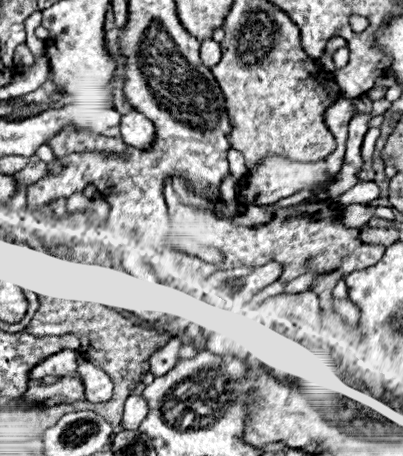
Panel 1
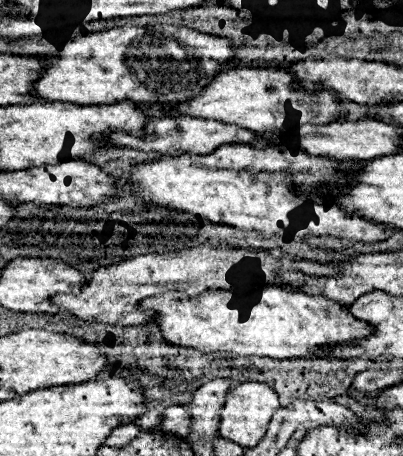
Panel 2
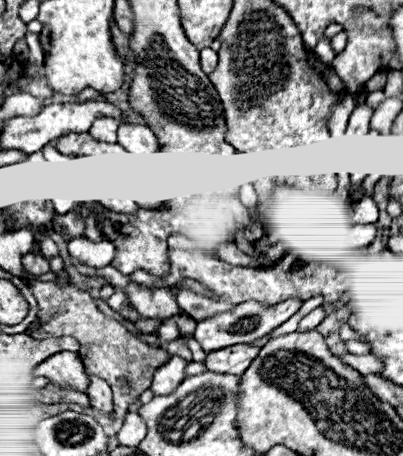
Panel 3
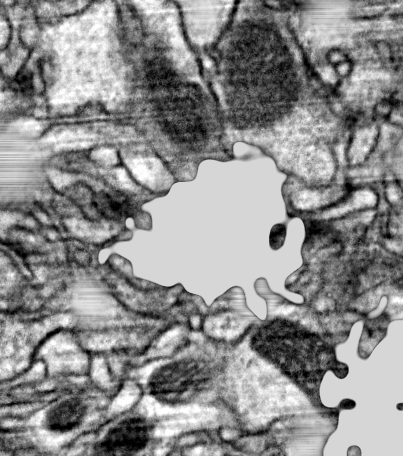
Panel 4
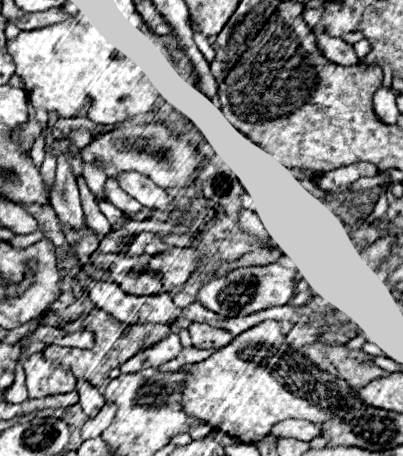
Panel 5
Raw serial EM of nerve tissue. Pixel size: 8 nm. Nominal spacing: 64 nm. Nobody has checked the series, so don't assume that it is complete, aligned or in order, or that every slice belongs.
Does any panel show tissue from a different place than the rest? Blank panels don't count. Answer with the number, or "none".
2

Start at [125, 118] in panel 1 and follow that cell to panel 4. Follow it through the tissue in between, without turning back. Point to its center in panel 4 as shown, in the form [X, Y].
[149, 170]

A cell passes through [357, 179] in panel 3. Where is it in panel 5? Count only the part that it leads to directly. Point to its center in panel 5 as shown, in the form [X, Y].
[385, 103]

